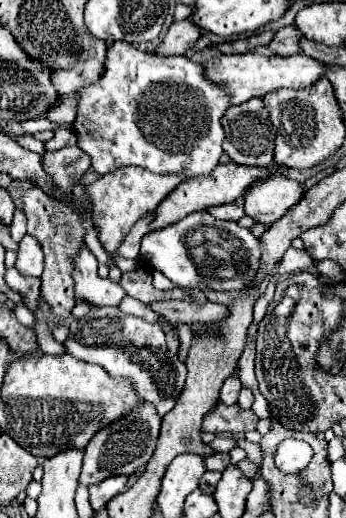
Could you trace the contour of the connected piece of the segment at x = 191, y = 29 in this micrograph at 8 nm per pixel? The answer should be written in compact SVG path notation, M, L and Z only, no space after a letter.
M192 19L174 21L164 35L162 45L156 49L156 55L184 55L200 37L202 31L198 25L192 25Z

